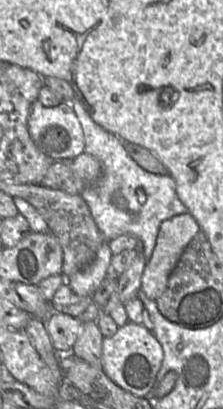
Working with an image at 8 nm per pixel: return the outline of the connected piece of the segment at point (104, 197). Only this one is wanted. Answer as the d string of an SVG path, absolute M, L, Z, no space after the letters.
M75 98L70 102L82 126L85 139L85 152L97 158L102 165L102 174L93 185L88 185L80 194L87 203L91 215L107 241L123 234L131 234L138 238L137 251L142 251L146 262L151 258L161 222L173 216L187 213L185 205L176 194L174 179L166 175L150 173L139 166L126 151L124 142L116 135L106 131L93 121L83 105Z

